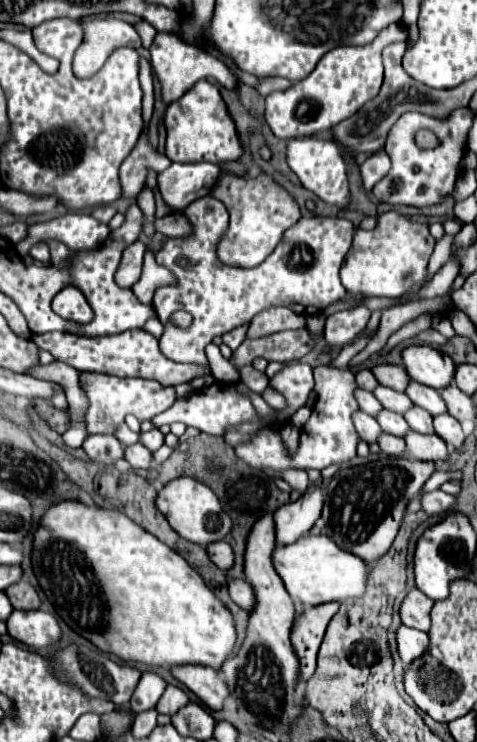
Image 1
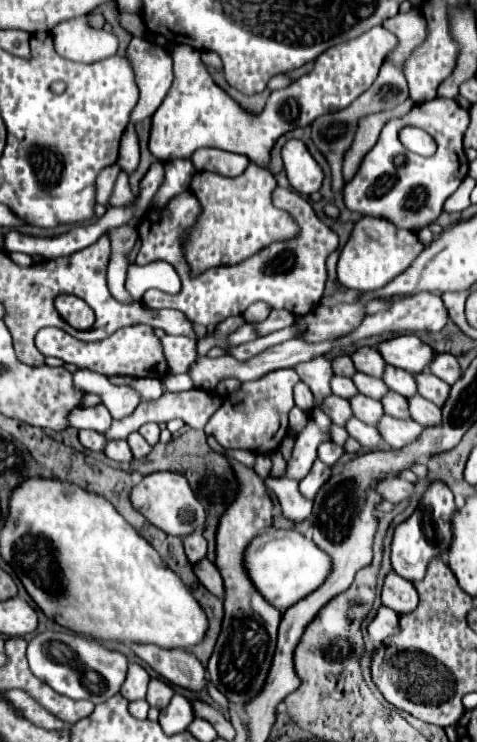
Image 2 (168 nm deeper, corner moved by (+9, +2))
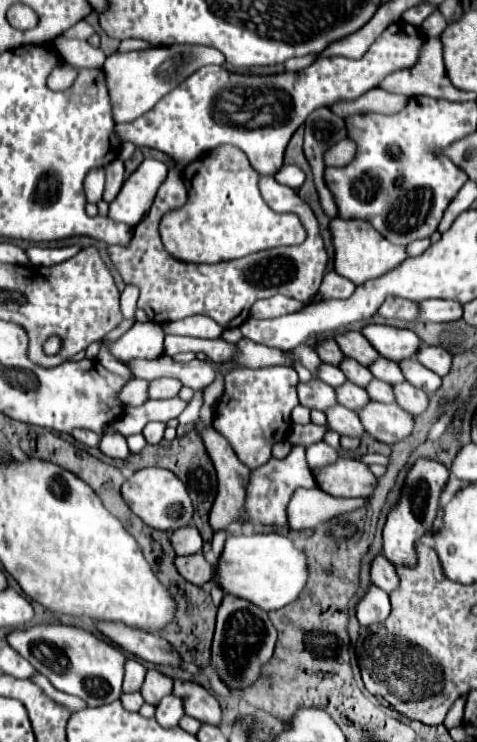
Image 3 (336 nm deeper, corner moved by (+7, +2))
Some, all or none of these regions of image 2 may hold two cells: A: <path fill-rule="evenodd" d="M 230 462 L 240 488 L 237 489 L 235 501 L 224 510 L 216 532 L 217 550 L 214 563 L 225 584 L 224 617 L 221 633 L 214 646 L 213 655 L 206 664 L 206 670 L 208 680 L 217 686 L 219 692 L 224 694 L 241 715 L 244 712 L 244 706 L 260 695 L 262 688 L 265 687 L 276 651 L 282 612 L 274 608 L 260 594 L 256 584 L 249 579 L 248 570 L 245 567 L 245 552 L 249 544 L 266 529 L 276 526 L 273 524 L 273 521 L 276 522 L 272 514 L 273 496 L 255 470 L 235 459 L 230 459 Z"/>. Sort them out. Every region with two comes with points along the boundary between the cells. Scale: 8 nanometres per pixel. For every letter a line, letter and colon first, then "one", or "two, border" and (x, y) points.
A: one

